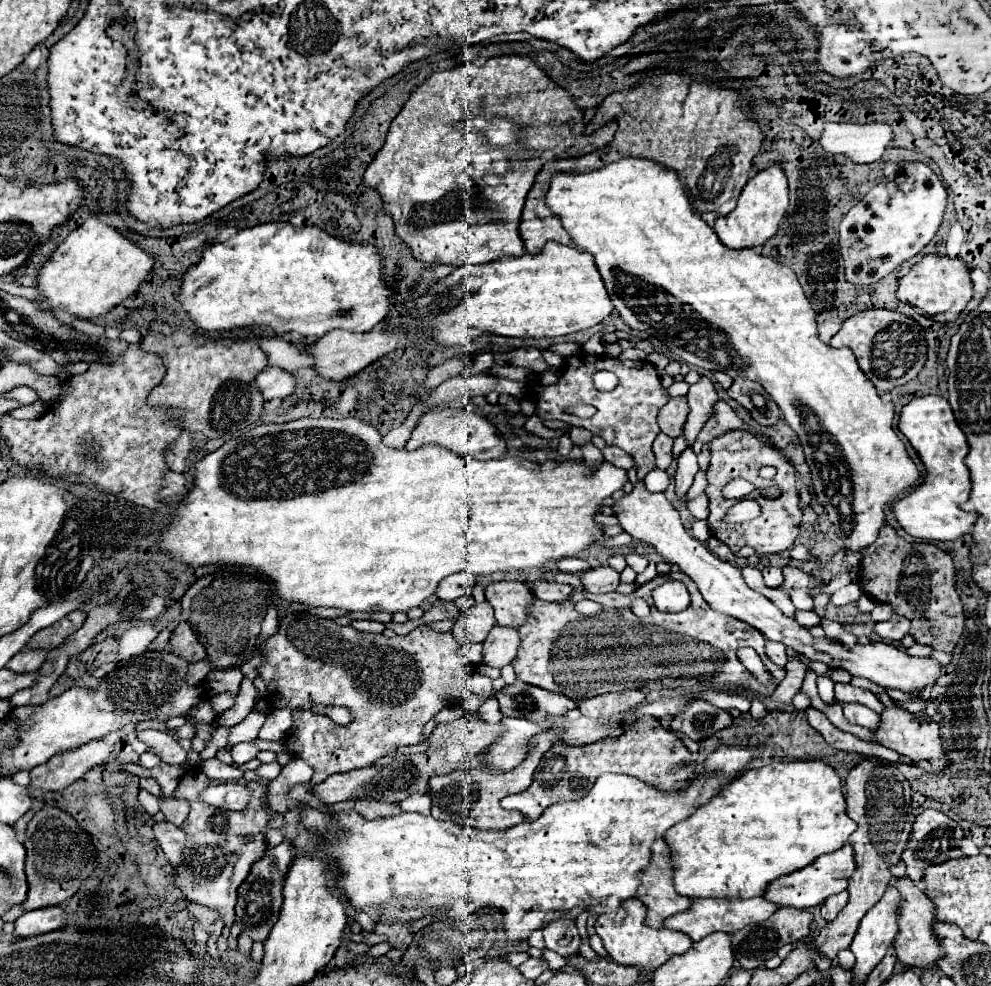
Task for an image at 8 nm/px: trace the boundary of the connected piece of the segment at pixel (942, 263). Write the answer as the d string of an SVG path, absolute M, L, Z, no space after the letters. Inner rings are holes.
M928 254L906 276L900 278L900 282L898 282L898 298L902 302L908 302L908 304L920 308L928 316L944 314L944 320L952 322L952 320L958 318L958 314L964 310L964 306L972 298L970 268L960 258Z

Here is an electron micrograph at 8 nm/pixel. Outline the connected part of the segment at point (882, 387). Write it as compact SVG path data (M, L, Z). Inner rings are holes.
M886 308L860 310L854 316L850 316L842 324L840 332L830 340L830 346L832 348L848 346L856 354L860 368L874 382L878 392L888 392L896 386L914 380L924 368L928 358L928 346L920 324L916 324L916 320L904 316L902 312L892 312Z

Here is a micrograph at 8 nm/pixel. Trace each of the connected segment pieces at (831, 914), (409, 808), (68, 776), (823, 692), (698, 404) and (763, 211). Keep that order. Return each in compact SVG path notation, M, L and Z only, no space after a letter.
M846 890L832 896L832 898L826 898L826 902L822 904L822 918L824 920L834 920L838 916L838 912L846 906L846 902L848 902L848 892Z
M412 794L404 802L398 802L402 812L422 812L430 814L430 796L428 794Z
M90 740L90 744L84 744L82 748L76 748L60 756L52 756L48 764L32 768L30 784L46 792L64 790L68 784L80 780L90 768L106 764L110 756L114 756L114 746L110 742Z
M830 668L828 674L818 676L818 692L820 692L820 698L822 698L824 702L836 702L836 698L834 698L834 680L830 678L830 672L832 672L832 670L834 670L834 668Z
M702 376L696 384L690 386L688 390L688 404L690 404L690 414L684 426L684 436L688 440L688 446L692 446L692 442L696 440L696 434L702 430L704 422L708 420L714 402L718 400L714 382L708 376Z
M772 164L748 180L744 190L740 192L736 208L726 216L718 216L714 232L718 234L720 242L728 248L738 250L738 248L762 246L768 238L776 234L786 208L788 208L788 180L784 168L780 164Z

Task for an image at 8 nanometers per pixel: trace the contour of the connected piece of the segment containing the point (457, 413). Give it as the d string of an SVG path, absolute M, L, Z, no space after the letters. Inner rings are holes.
M444 408L424 414L414 428L412 438L406 442L406 450L416 450L424 444L438 444L460 456L472 456L476 460L492 460L506 456L506 440L500 438L496 426L490 424L484 416L474 414L466 408Z

